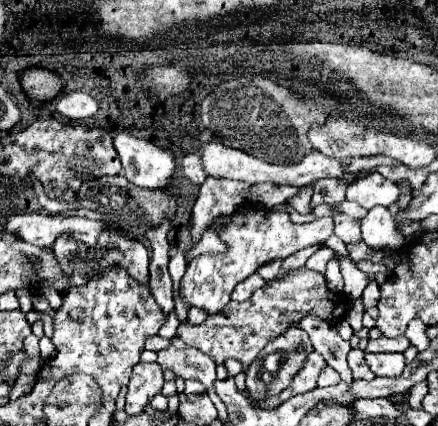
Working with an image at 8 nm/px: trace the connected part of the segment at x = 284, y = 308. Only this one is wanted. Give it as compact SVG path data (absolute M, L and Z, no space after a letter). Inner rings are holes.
M308 268L296 270L284 280L272 280L264 288L256 290L246 302L228 302L216 316L208 316L200 326L180 324L178 338L182 338L188 346L202 350L204 354L212 356L216 364L222 364L228 358L242 362L242 372L248 370L250 362L260 354L260 350L274 340L276 336L284 334L288 328L298 326L304 316L316 316L326 322L336 322L340 312L334 312L338 306L338 296L334 296L322 274L312 272Z

